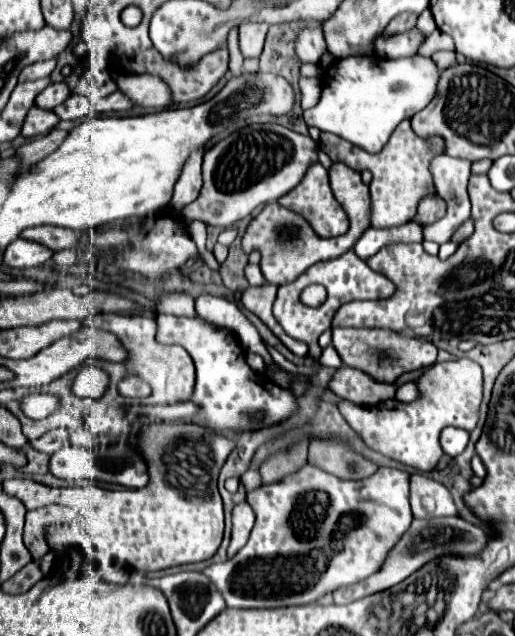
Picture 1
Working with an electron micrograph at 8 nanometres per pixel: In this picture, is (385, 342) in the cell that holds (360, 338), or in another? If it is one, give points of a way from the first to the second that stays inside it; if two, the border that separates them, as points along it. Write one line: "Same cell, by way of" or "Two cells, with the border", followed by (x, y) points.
Same cell, by way of (372, 342)

